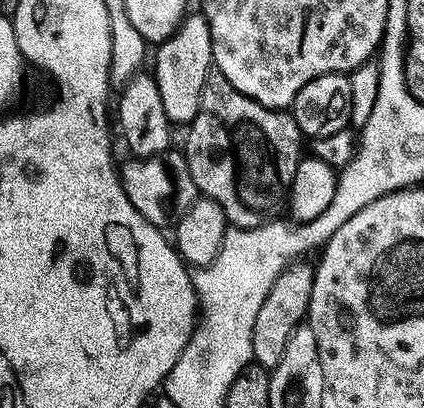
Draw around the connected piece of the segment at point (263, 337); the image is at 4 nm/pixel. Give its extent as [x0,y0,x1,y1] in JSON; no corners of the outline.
[251,258,315,370]

